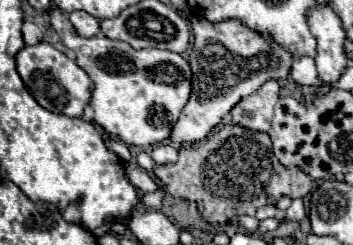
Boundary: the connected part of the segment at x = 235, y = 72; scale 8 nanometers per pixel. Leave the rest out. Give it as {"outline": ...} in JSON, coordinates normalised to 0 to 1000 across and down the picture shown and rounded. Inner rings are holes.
{"outline":[[[541,65],[535,90],[552,139],[547,204],[535,229],[535,261],[547,286],[547,367],[490,522],[484,571],[496,588],[541,588],[581,563],[671,416],[711,392],[756,327],[813,318],[830,261],[830,229],[819,204],[796,196],[796,180],[785,180],[768,147],[694,114],[683,82],[649,73],[603,98],[581,73]]]}

